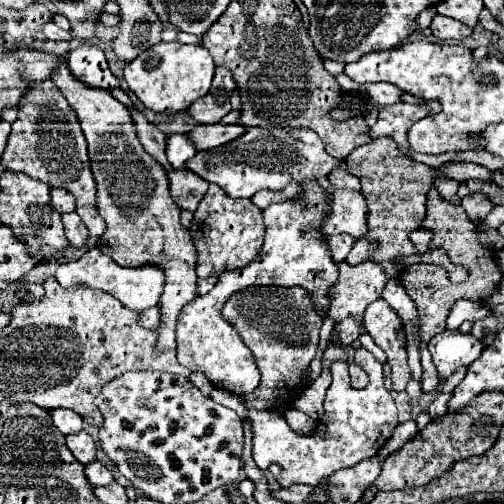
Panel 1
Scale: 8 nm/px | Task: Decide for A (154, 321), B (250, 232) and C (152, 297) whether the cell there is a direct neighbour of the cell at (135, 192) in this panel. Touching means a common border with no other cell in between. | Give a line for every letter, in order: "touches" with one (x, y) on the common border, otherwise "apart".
A: touches (161, 316)
B: touches (195, 251)
C: touches (135, 267)

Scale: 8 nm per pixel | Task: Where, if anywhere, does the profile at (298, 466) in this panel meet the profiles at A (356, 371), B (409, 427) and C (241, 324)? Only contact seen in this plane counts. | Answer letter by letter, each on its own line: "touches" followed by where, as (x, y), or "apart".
A: touches (362, 369)
B: touches (386, 440)
C: touches (255, 407)

